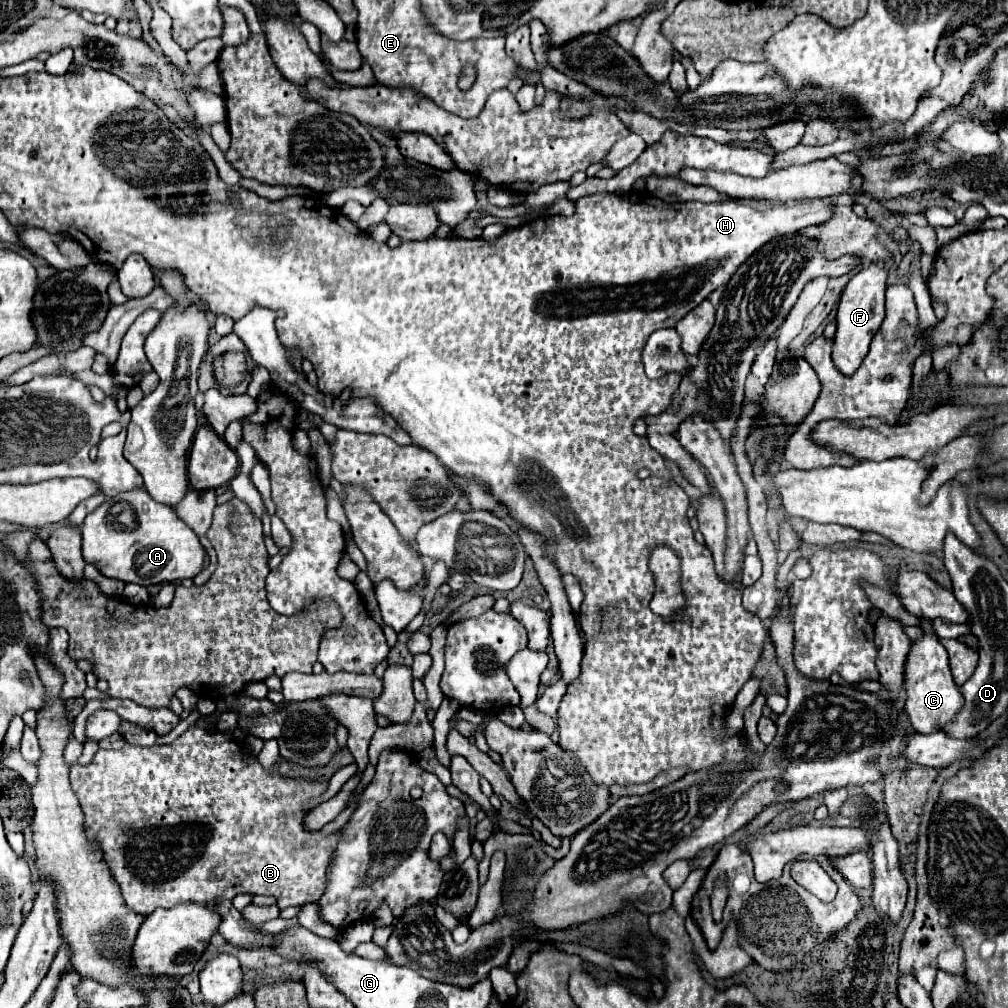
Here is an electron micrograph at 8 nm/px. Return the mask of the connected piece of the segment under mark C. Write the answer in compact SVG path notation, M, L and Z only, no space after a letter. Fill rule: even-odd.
M930 621L922 623L924 637L912 643L912 649L906 659L906 677L904 677L904 687L906 687L906 713L910 717L912 727L918 733L936 733L942 731L952 719L956 719L958 711L964 707L964 697L960 693L960 687L954 683L954 677L950 673L948 665L948 653L940 645L938 637L934 635Z

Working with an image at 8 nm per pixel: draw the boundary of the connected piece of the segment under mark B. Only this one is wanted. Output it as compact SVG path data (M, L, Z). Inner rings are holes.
M190 727L170 745L152 745L152 747L124 745L118 751L100 749L88 765L80 765L80 763L70 765L70 783L84 811L84 833L102 851L104 861L112 869L112 877L120 885L120 891L122 891L122 897L128 909L146 917L148 913L152 913L158 907L174 907L184 901L196 901L196 903L214 907L222 899L234 899L238 893L274 895L278 899L278 907L284 909L290 905L314 903L320 899L320 895L324 895L324 887L328 883L328 871L332 865L332 855L336 851L336 845L344 829L336 829L328 835L324 833L324 829L318 829L318 831L306 829L304 819L310 813L310 809L304 809L304 807L310 805L314 799L320 799L326 793L328 781L306 781L306 779L282 777L278 771L280 763L282 763L282 757L278 757L278 763L272 769L264 769L256 757L250 757L248 751L238 741L232 739L230 733L220 733L220 731L208 733L204 729Z

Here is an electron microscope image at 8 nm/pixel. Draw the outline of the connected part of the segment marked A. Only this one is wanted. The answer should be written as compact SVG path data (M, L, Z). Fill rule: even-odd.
M144 489L110 497L86 515L82 523L82 555L86 563L94 565L102 575L138 585L196 577L204 561L204 549L194 531L174 515L172 507L156 503ZM126 513L136 521L136 525L128 525L134 529L118 531L108 523L108 517L126 517Z

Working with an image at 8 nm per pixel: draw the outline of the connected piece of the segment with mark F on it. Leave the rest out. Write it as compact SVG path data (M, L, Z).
M872 261L872 265L862 269L860 273L856 273L850 279L850 283L846 285L846 289L842 291L840 307L838 307L838 315L836 315L838 329L834 335L832 359L834 359L836 369L840 369L840 373L844 373L844 375L852 375L860 367L860 363L864 361L864 357L868 353L874 333L880 329L880 325L884 321L886 277L888 277L888 269L884 265L878 265Z

